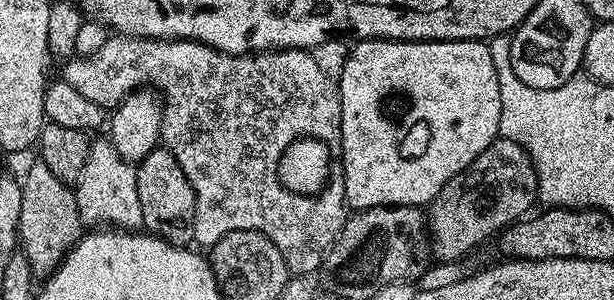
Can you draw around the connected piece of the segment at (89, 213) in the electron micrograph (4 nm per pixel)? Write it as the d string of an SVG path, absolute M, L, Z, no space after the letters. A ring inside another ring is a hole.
M108 139L90 141L87 162L73 186L76 207L83 222L90 227L113 227L118 231L138 231L143 228L140 211L140 191L136 191L137 168L125 161Z

